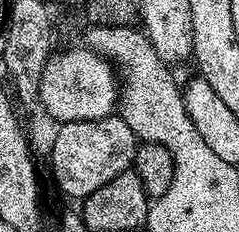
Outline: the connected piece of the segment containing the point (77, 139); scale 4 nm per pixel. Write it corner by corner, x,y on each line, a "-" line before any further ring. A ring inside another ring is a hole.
109,116
98,120
82,120
81,122
65,122
55,127
56,135
52,138
52,178
56,186
68,198
83,200
89,198
102,184
110,184
114,176
129,169
136,161
138,139
130,125
121,116

